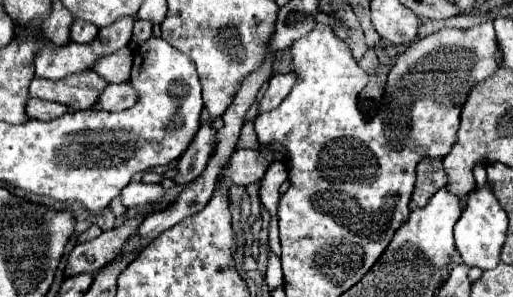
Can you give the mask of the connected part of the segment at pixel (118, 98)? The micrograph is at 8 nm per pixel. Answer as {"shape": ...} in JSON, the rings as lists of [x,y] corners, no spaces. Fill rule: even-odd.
{"shape":[[[107,85],[105,91],[99,95],[99,101],[95,105],[95,109],[103,109],[103,111],[123,111],[129,109],[135,103],[137,93],[127,85]]]}

